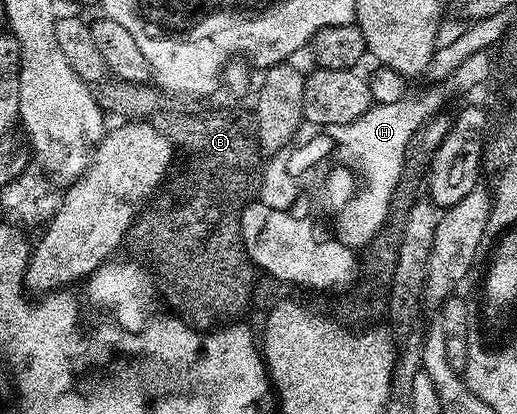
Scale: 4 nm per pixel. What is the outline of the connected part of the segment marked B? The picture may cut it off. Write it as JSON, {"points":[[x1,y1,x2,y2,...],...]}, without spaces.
{"points":[[164,108,164,109,161,109,159,112,151,115,150,121,154,128,158,128,168,138,171,138,173,143,175,143,175,145,179,147,179,149,180,149,180,146,182,149,184,149,184,158,186,161,188,161,188,182,190,185,192,185,192,194,186,195,185,198,181,200,181,202,176,202,173,204,173,206,160,206,157,208,157,210,146,211,145,214,143,211,143,213,141,213,139,217,137,217,136,221,132,223,132,228,130,231,130,244,132,242,133,248,136,249,138,253,140,253,140,255,138,255,139,261,143,263,149,275,151,275,151,277,154,279,154,285,158,291,159,297,162,299,162,302,165,302,165,304,168,305,170,309,172,309,169,311,171,311,173,315,176,315,182,318,185,322,188,323,189,326,195,327,197,330,202,332,202,331,211,329,212,327,215,327,217,325,216,320,219,317,226,318,222,320,235,319,232,317,242,313,243,310,247,308,248,301,250,301,252,298,252,289,254,289,256,286,256,277,258,277,258,271,256,267,253,266,252,262,248,259,248,253,246,252,246,248,244,247,244,241,242,240,242,212,245,210,245,208,248,207,248,203,253,201,253,199,257,197,258,187,262,179,262,151,260,149,260,141,258,140,258,128,256,127,256,116,255,116,255,113,253,113,251,109,248,109,248,110,216,110,213,112,213,114,179,114,179,112,176,110,167,110,167,108]]}

